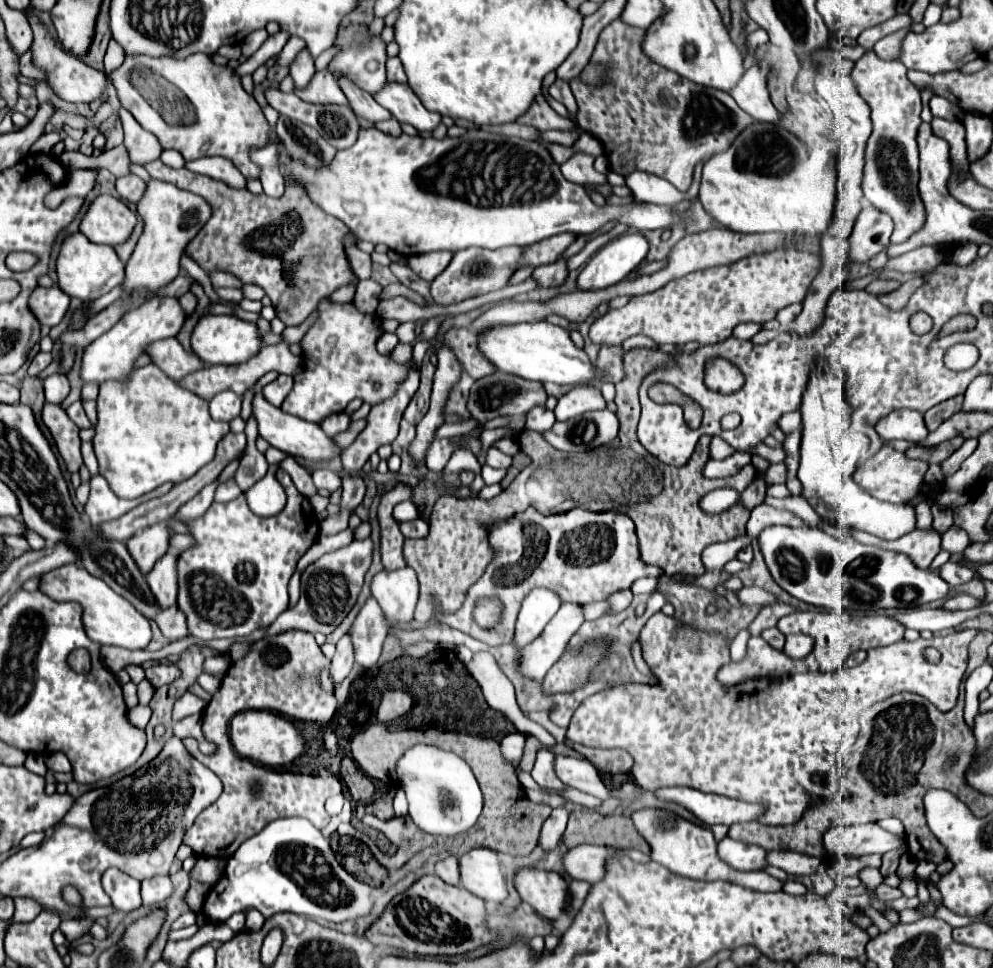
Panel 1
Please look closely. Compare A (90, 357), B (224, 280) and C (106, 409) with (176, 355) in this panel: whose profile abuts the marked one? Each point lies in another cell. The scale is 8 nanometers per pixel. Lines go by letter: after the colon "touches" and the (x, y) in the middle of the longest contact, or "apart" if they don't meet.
A: touches (158, 341)
B: apart
C: touches (164, 372)

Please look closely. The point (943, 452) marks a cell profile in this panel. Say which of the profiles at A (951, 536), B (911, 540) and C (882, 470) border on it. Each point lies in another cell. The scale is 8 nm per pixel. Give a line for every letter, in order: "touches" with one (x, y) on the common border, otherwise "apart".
A: apart
B: apart
C: touches (915, 458)

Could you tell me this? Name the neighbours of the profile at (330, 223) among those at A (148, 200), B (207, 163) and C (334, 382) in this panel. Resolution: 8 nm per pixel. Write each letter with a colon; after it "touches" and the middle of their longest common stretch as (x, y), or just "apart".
A: touches (190, 192)
B: touches (213, 178)
C: touches (318, 303)

